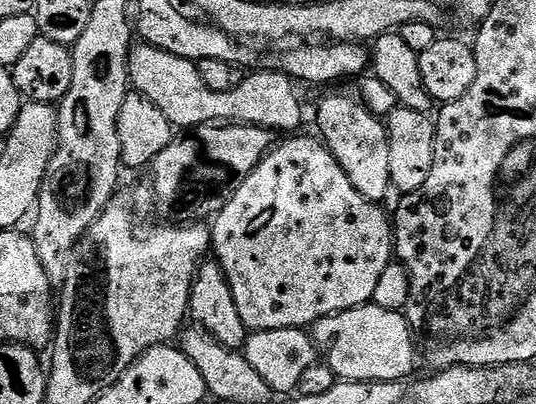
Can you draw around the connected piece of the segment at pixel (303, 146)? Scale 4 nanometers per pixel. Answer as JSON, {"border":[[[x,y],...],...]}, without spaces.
{"border":[[[300,135],[286,138],[289,139],[286,143],[278,142],[266,155],[264,161],[229,196],[225,208],[211,223],[212,254],[231,285],[231,297],[235,297],[235,305],[239,308],[239,317],[243,317],[243,325],[250,332],[291,329],[292,327],[309,329],[314,323],[327,319],[331,315],[337,315],[340,311],[350,311],[356,307],[366,306],[373,298],[375,285],[379,285],[379,277],[383,277],[383,269],[389,267],[395,255],[395,232],[384,206],[367,201],[363,197],[363,193],[359,193],[359,189],[355,189],[355,185],[351,185],[347,173],[343,173],[339,161],[335,161],[335,157],[320,138],[308,139],[307,136]]]}

